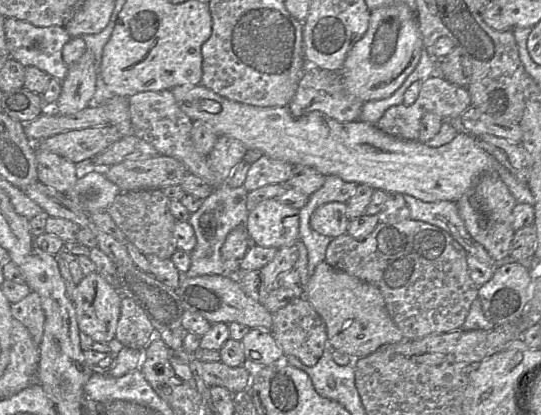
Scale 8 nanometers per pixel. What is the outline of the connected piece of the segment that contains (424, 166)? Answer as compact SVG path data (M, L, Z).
M202 85L176 86L170 91L193 122L203 121L218 137L233 137L248 150L258 150L267 157L294 166L314 168L324 176L337 176L346 182L410 195L425 202L456 203L481 175L488 172L498 174L498 168L502 166L478 146L459 117L444 120L456 130L456 137L448 144L432 148L419 140L390 136L367 122L338 122L319 111L296 118L287 107L256 107L235 102Z

